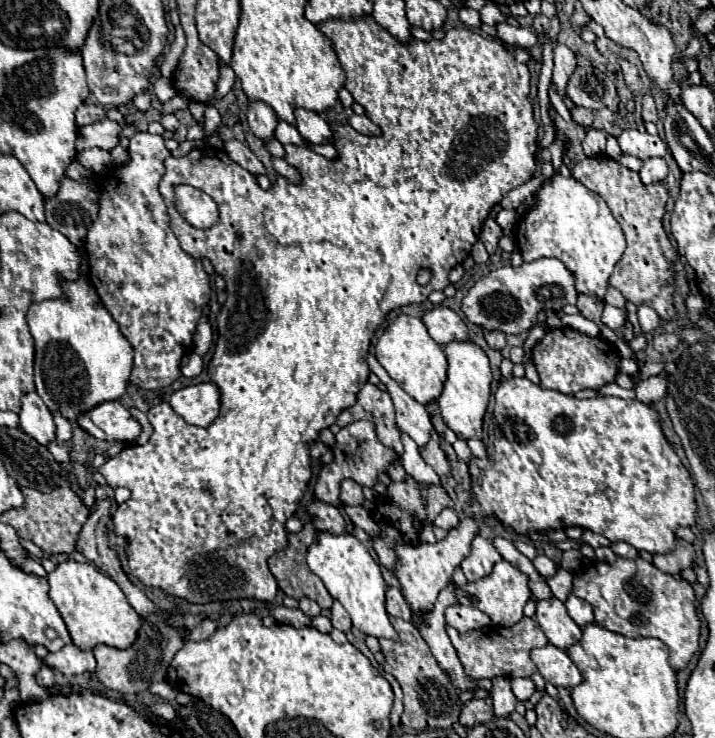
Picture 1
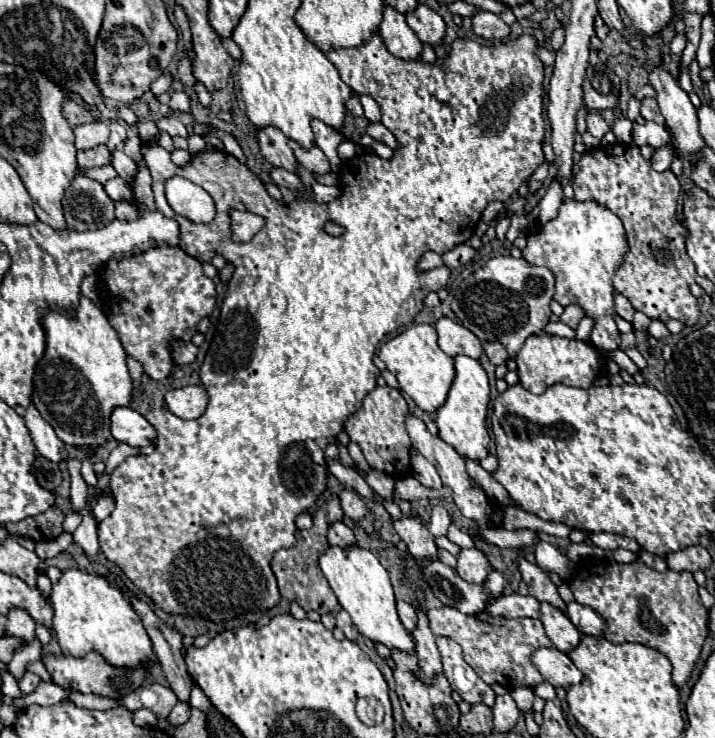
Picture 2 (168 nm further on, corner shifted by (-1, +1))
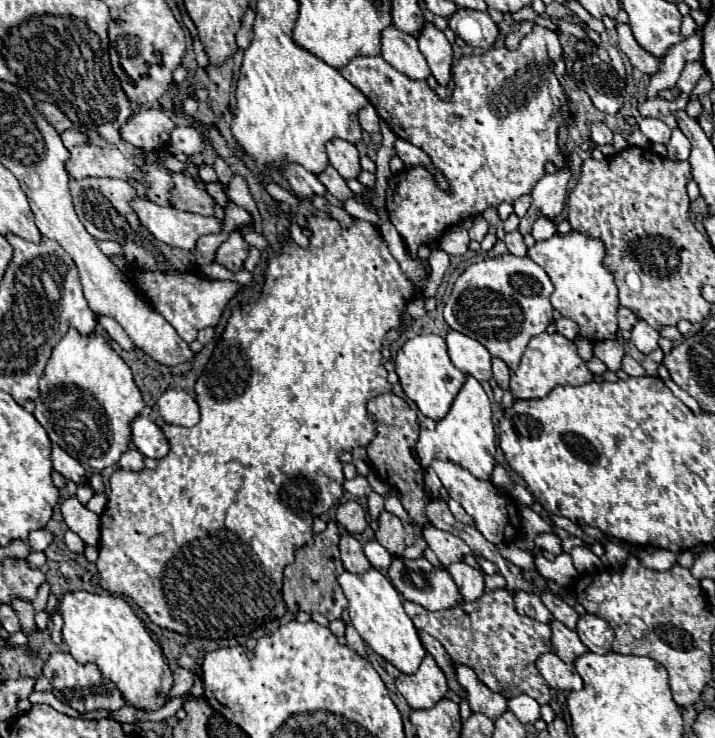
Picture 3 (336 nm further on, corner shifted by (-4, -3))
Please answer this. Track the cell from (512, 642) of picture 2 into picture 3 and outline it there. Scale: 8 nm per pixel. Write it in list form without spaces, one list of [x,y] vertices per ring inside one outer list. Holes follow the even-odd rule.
[[[506,589],[484,593],[472,603],[460,603],[434,613],[410,601],[404,601],[404,609],[416,629],[422,629],[438,639],[452,661],[470,667],[490,691],[496,691],[506,699],[530,695],[540,705],[550,703],[550,687],[534,665],[538,655],[552,651],[550,625],[516,613],[514,597]]]

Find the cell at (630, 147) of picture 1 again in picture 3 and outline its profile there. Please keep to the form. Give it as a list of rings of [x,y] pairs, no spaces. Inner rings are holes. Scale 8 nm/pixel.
[[[642,119],[640,121],[640,131],[646,135],[650,143],[662,143],[666,145],[670,141],[670,129],[666,123],[658,119]]]

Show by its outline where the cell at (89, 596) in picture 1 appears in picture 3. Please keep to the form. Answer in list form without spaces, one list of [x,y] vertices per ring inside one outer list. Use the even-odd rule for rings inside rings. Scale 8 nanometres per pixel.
[[[88,591],[66,593],[58,611],[64,619],[62,639],[68,645],[70,655],[82,665],[98,665],[102,677],[120,689],[124,701],[140,711],[156,711],[170,701],[172,671],[160,645],[152,639],[124,597],[96,595]]]

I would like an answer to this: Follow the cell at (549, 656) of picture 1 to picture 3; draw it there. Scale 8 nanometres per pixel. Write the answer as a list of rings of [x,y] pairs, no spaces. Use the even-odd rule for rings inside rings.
[[[544,653],[536,661],[538,671],[546,679],[546,683],[556,691],[572,691],[582,689],[582,679],[576,673],[574,665],[564,663],[556,653]]]

